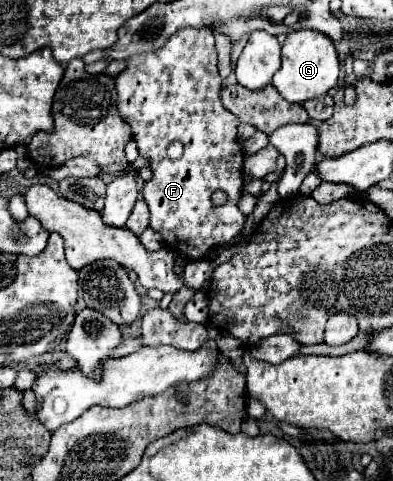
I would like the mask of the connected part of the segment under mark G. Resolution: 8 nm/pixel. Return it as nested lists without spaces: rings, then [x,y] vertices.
[[[300,29],[288,33],[282,45],[282,67],[274,73],[272,85],[286,101],[304,103],[308,99],[316,99],[328,93],[336,85],[338,71],[340,65],[338,65],[338,53],[334,49],[334,43],[330,43],[326,35],[320,35],[310,29]]]

